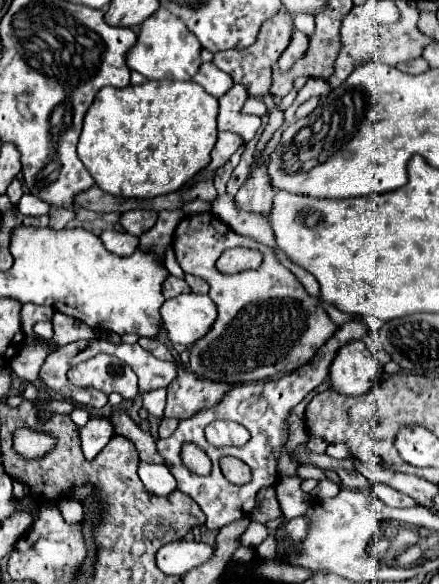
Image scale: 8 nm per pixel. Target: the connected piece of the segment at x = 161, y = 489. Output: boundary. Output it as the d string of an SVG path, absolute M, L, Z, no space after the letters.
M140 463L138 475L144 483L144 487L152 495L168 495L176 489L176 479L168 471L166 465L150 465L150 463Z

